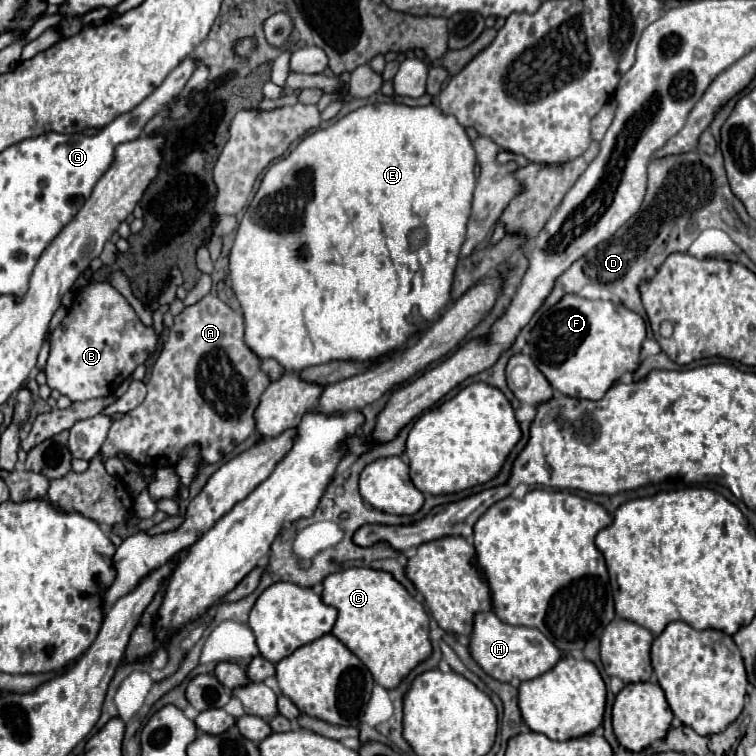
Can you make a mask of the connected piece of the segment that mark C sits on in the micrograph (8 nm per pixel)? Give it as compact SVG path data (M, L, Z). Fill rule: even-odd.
M349 568L335 572L325 578L325 590L321 594L325 604L331 604L339 610L337 622L333 626L333 636L337 636L373 674L373 680L383 688L391 690L397 688L413 668L417 668L423 660L427 660L433 652L431 638L429 638L429 614L425 612L423 604L417 602L401 582L393 578L393 574L373 568Z

